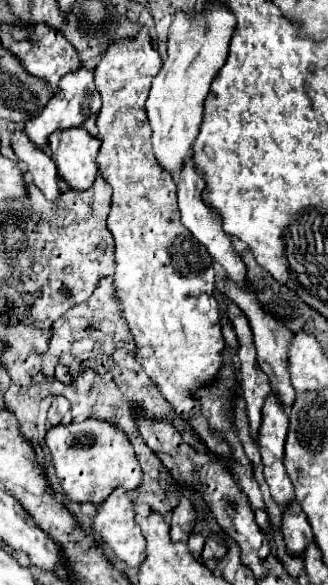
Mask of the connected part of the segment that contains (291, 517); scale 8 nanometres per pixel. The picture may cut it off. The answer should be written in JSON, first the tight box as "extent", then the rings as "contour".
{"extent":[282,502,312,556],"contour":[[[292,502],[284,510],[282,518],[282,534],[286,542],[286,550],[290,556],[302,556],[308,542],[312,542],[312,532],[306,516],[302,514],[302,508],[298,508],[296,502]]]}

